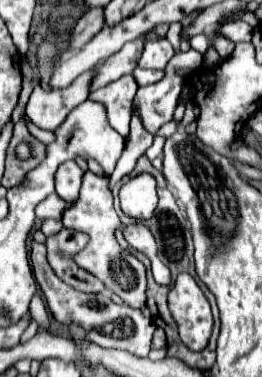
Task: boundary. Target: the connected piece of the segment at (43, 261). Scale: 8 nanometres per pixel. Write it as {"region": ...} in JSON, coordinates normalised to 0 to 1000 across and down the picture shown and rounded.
{"region":[[[118,642],[118,706],[126,706],[126,727],[141,753],[156,759],[156,775],[179,790],[179,812],[195,822],[195,833],[210,838],[210,849],[263,859],[263,854],[294,854],[302,865],[324,865],[332,891],[347,907],[393,918],[393,923],[447,923],[447,928],[477,928],[500,934],[515,944],[569,944],[584,883],[599,867],[580,867],[580,849],[546,838],[531,822],[492,817],[477,806],[439,806],[424,801],[408,775],[385,780],[324,780],[302,775],[271,759],[256,759],[240,743],[225,743],[210,732],[210,721],[195,716],[179,684],[172,684],[172,653],[149,642]]]}

